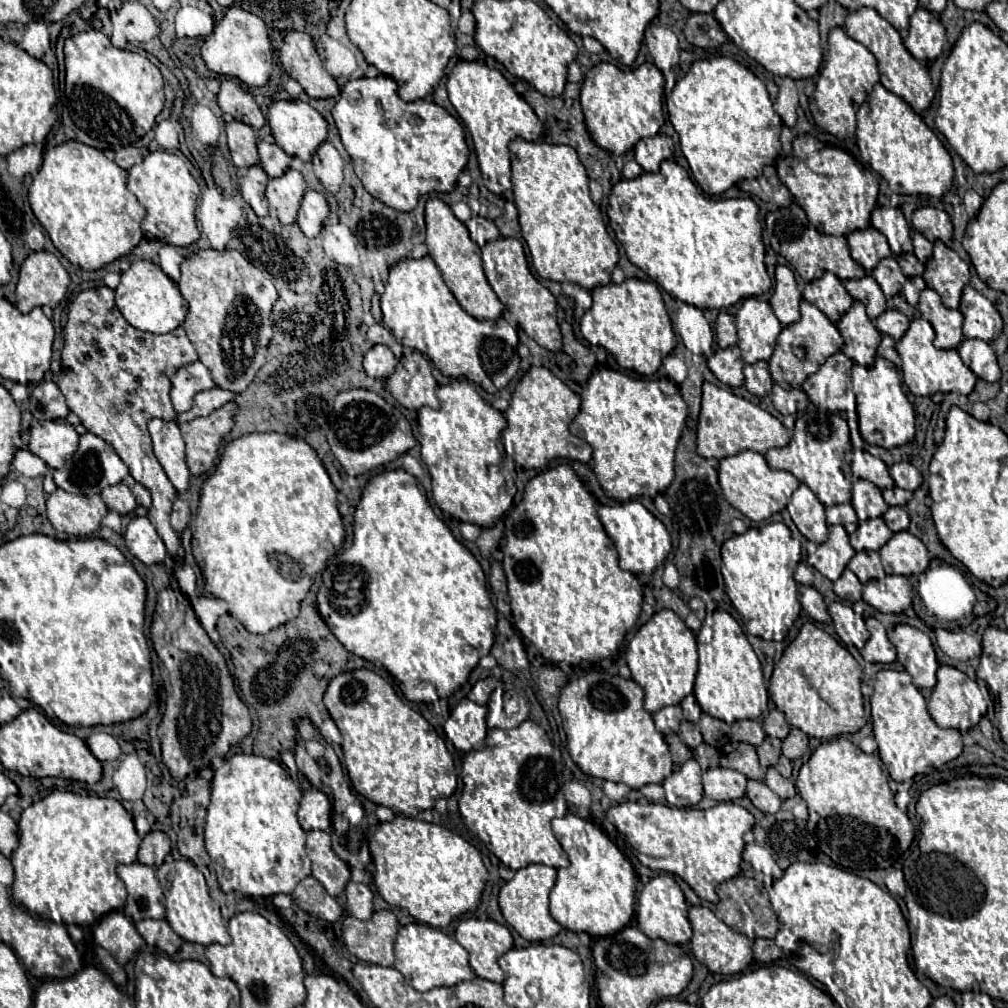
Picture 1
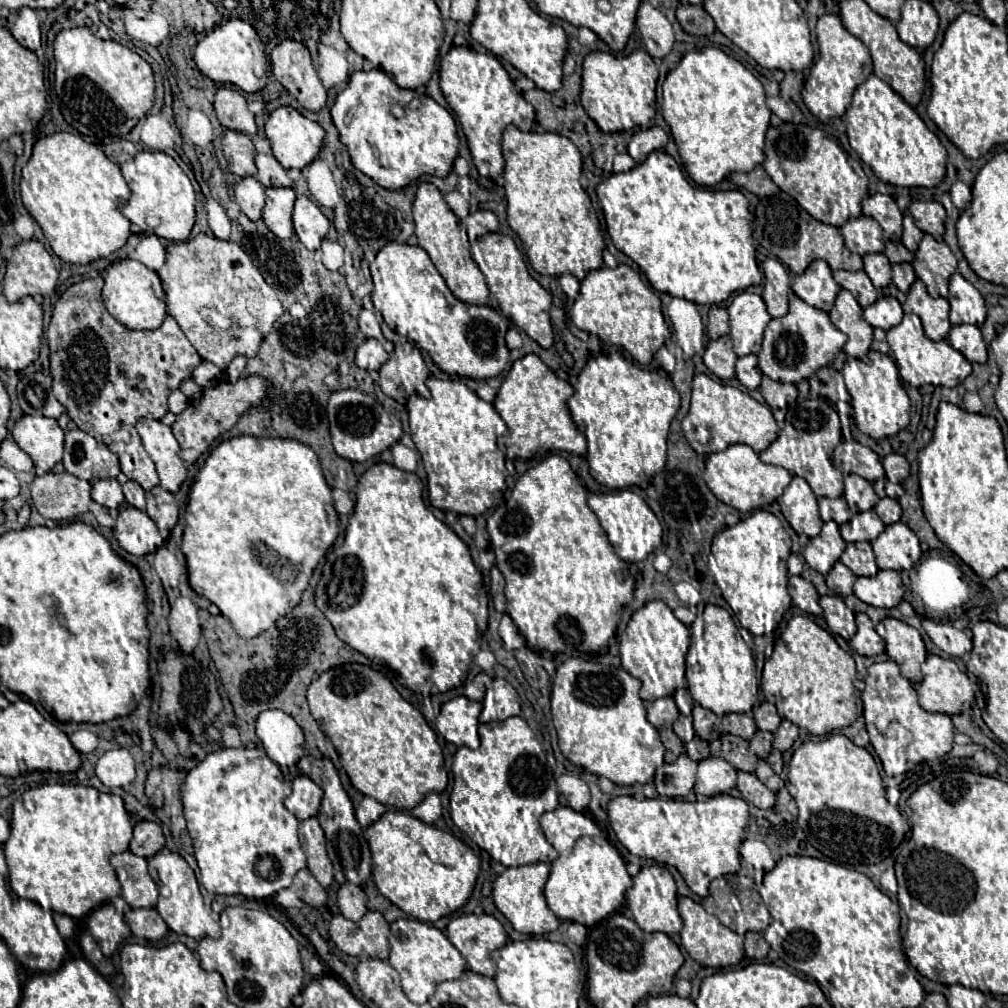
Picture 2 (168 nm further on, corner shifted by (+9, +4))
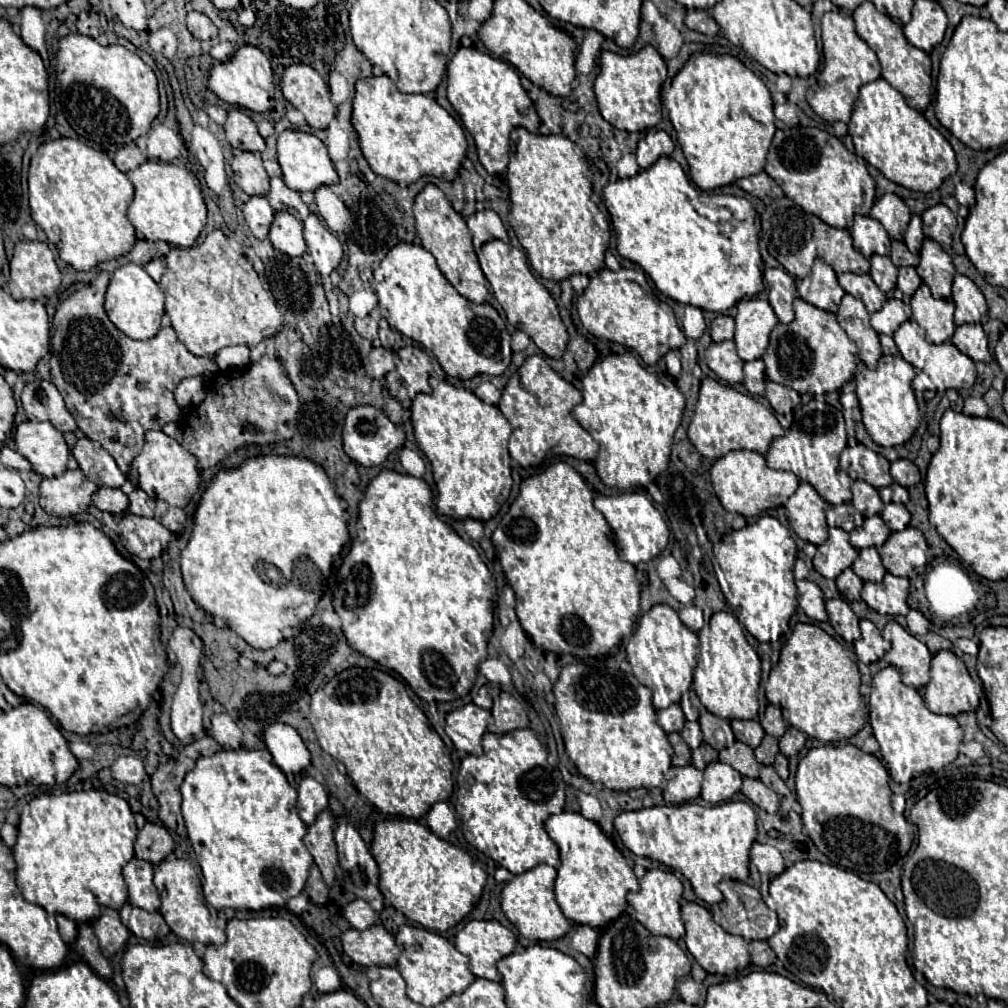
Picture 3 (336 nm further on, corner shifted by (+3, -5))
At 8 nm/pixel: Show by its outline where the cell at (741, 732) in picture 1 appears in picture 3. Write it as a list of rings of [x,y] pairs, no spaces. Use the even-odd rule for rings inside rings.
[[[732,720],[732,730],[736,740],[756,748],[760,740],[764,738],[764,728],[760,726],[758,720]]]

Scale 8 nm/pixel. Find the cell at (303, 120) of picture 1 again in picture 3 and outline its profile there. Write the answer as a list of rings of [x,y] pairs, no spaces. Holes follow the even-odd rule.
[[[286,130],[278,136],[278,164],[284,172],[284,182],[288,188],[296,192],[316,192],[320,186],[338,184],[338,174],[334,170],[334,162],[328,156],[324,142],[308,132]]]

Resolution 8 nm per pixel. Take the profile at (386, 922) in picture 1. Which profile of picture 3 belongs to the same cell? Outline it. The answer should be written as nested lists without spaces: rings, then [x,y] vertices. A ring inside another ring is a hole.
[[[372,926],[368,930],[348,930],[342,934],[344,952],[362,966],[396,966],[400,950],[394,936],[384,926]]]

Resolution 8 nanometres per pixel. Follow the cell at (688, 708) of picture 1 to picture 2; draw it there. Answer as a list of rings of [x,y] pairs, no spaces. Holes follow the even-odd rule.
[[[678,689],[676,695],[674,695],[674,699],[676,699],[676,705],[678,705],[680,713],[688,717],[692,713],[692,705],[694,705],[694,699],[690,697],[688,689]]]

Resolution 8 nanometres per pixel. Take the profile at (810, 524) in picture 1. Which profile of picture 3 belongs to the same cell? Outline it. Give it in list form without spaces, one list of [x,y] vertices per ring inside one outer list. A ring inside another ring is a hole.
[[[800,482],[798,490],[786,502],[786,518],[790,528],[804,540],[812,544],[822,544],[828,538],[826,526],[826,502],[818,496],[812,484]]]

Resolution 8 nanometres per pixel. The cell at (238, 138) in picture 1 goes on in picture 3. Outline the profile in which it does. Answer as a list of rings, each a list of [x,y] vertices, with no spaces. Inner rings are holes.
[[[236,152],[232,160],[234,182],[240,186],[242,192],[250,196],[264,196],[268,192],[268,174],[262,166],[260,154],[254,152]]]

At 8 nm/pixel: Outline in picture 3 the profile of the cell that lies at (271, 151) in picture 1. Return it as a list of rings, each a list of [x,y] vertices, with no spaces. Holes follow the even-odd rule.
[[[272,178],[270,180],[270,192],[266,194],[266,200],[270,202],[270,206],[276,210],[276,212],[282,212],[282,210],[296,210],[292,212],[298,220],[306,220],[310,210],[308,206],[302,202],[300,194],[290,190],[282,178]]]

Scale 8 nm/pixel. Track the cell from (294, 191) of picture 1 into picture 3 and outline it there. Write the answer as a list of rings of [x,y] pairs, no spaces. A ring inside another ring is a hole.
[[[276,212],[270,228],[270,240],[274,248],[286,256],[302,256],[306,252],[302,222],[290,212]]]

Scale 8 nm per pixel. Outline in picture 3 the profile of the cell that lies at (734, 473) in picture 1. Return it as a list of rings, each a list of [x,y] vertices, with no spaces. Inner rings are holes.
[[[738,450],[730,452],[722,458],[718,458],[712,468],[710,468],[710,478],[714,492],[728,512],[742,514],[746,518],[756,518],[768,508],[782,506],[798,488],[800,480],[792,472],[782,472],[782,470],[772,470],[766,466],[766,460],[758,452],[750,450]]]

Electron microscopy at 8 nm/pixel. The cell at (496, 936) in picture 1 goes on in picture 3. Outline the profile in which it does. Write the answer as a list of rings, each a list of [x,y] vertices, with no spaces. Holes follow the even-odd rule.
[[[470,920],[456,936],[456,948],[470,958],[470,970],[478,978],[500,982],[496,962],[512,954],[516,938],[496,920]]]

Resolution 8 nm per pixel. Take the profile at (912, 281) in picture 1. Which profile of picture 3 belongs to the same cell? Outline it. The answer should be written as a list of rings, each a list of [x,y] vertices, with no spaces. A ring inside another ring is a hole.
[[[900,268],[898,284],[896,284],[898,290],[902,290],[906,296],[912,296],[920,284],[922,284],[922,280],[914,268]]]

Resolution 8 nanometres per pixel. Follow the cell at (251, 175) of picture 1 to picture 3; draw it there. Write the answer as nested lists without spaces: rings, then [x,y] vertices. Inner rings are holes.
[[[252,196],[244,204],[242,212],[244,212],[244,218],[246,218],[252,234],[260,240],[268,238],[268,230],[270,230],[270,224],[274,220],[274,210],[266,202],[266,198],[264,196]]]

